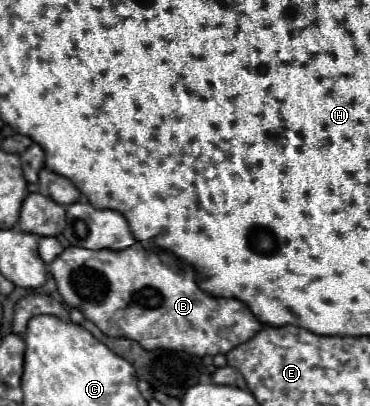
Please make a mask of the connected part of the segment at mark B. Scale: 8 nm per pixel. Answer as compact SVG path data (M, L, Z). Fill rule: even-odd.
M140 242L124 250L86 250L70 246L50 264L50 272L56 280L60 296L68 306L78 308L106 336L124 336L136 340L144 350L166 348L182 350L194 356L226 354L262 330L262 324L244 302L234 298L212 298L206 292L202 294L195 280L194 269L185 263L166 264L164 255L167 255L166 251L146 250Z

